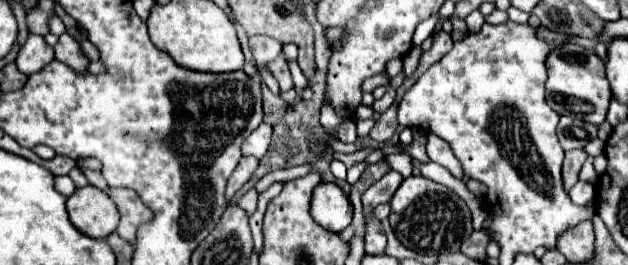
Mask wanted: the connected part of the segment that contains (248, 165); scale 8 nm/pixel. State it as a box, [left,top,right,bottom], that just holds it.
[227,156,257,200]

